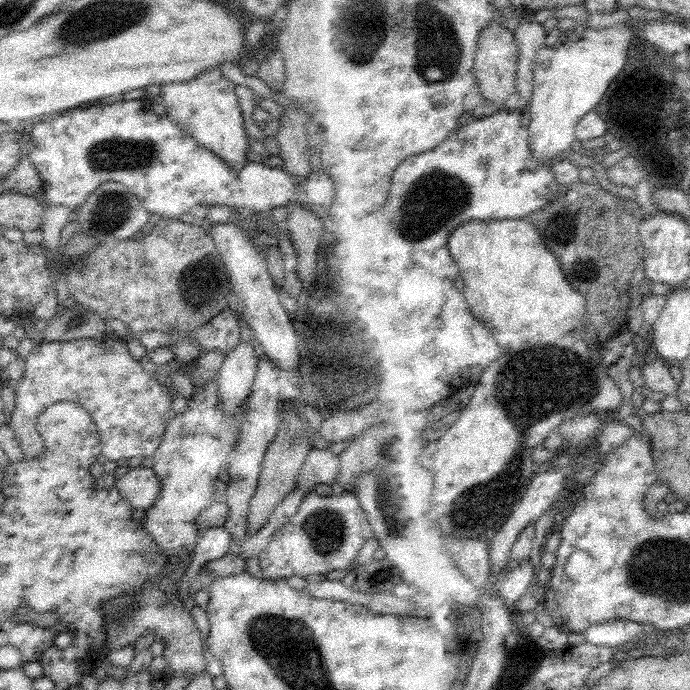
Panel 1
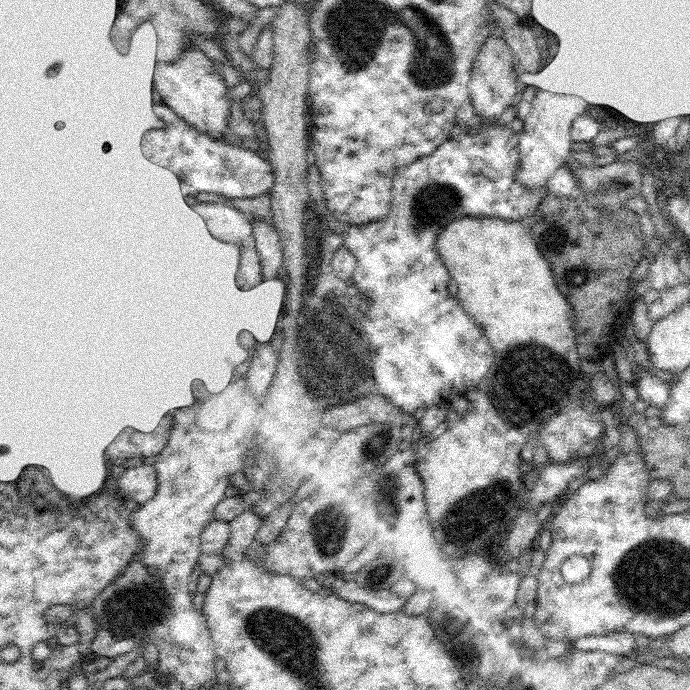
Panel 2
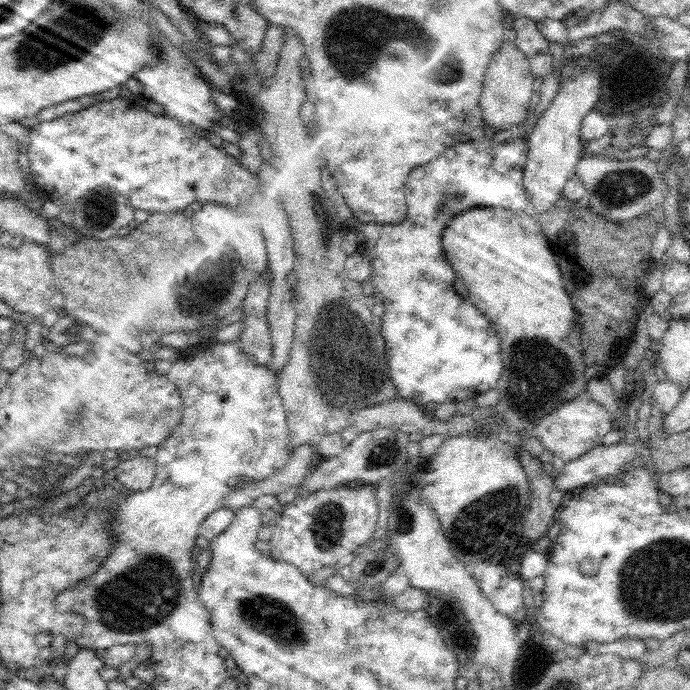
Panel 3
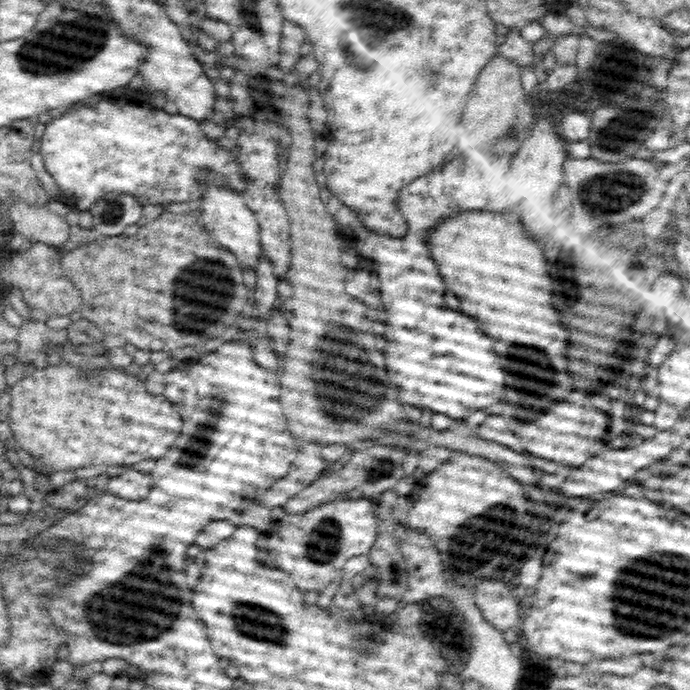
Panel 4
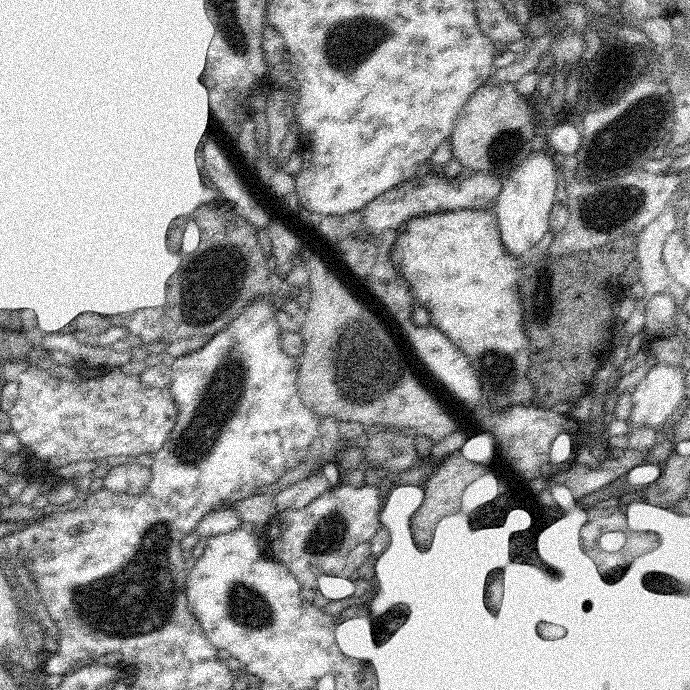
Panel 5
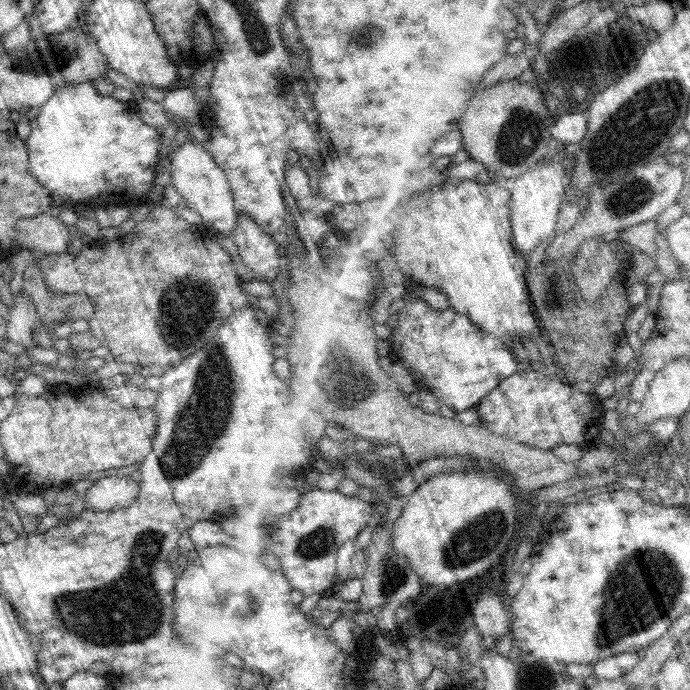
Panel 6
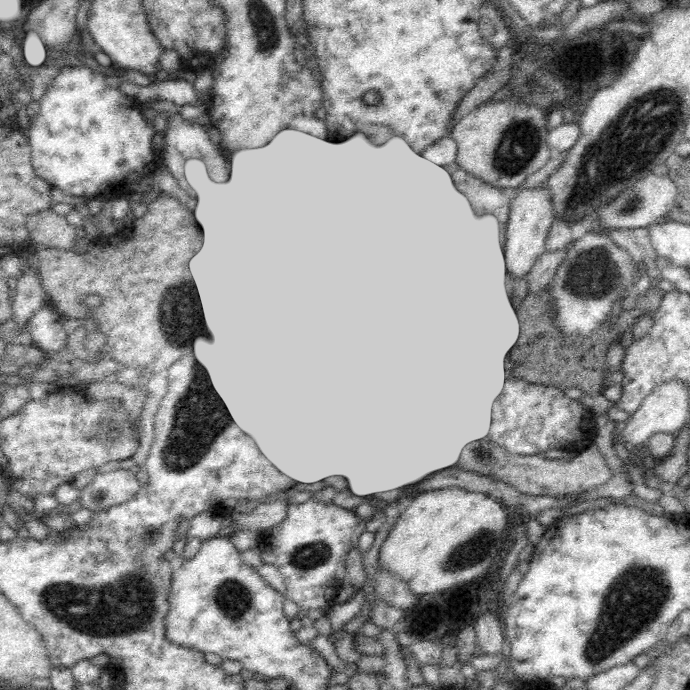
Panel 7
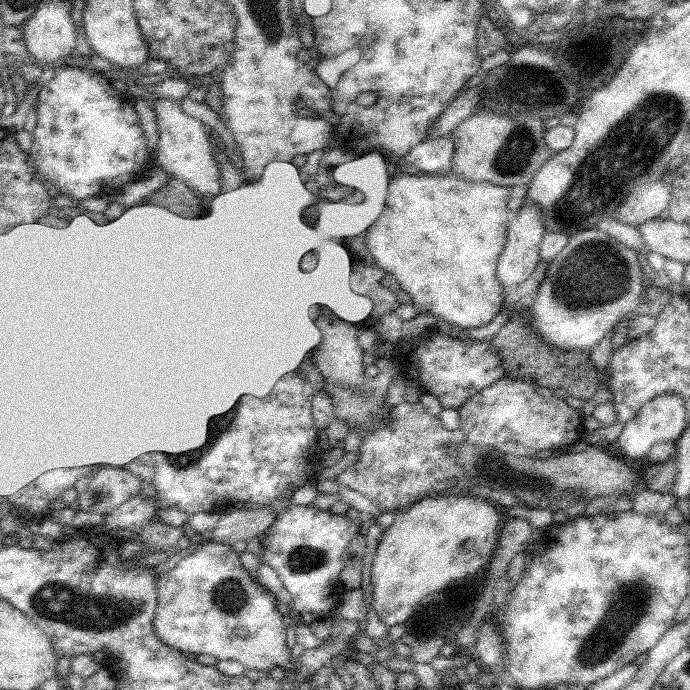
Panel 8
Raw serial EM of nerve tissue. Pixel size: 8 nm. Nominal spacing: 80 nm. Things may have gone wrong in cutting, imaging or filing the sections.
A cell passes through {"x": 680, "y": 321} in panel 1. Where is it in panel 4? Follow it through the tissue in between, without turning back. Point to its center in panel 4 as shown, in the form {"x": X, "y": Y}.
{"x": 686, "y": 372}

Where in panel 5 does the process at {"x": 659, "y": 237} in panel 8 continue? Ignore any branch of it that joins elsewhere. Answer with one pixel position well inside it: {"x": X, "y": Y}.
{"x": 680, "y": 262}

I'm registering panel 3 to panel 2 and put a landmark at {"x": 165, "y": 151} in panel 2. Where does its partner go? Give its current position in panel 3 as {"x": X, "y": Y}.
{"x": 164, "y": 161}

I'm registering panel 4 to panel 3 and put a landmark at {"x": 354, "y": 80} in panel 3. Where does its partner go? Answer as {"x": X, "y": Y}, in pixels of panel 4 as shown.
{"x": 367, "y": 76}

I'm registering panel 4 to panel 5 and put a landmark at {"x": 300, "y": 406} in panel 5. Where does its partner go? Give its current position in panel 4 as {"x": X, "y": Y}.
{"x": 289, "y": 422}

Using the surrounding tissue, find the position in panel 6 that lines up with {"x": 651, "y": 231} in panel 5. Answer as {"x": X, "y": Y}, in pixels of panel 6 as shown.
{"x": 662, "y": 218}

